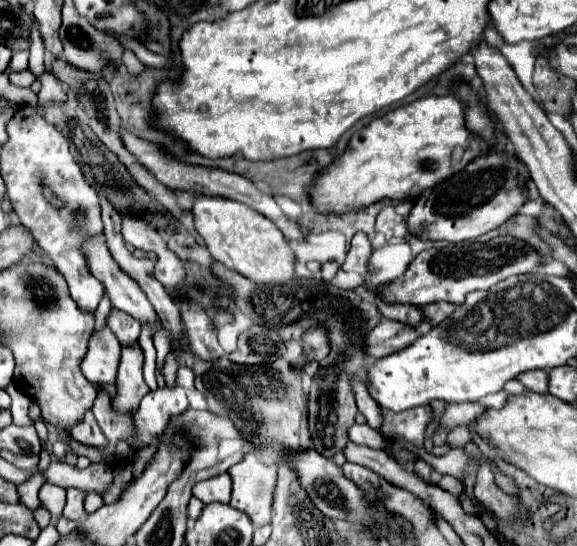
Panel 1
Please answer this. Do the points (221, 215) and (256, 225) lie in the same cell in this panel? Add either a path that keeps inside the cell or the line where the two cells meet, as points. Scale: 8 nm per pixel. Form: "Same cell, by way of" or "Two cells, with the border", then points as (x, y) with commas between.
Same cell, by way of (239, 214)

